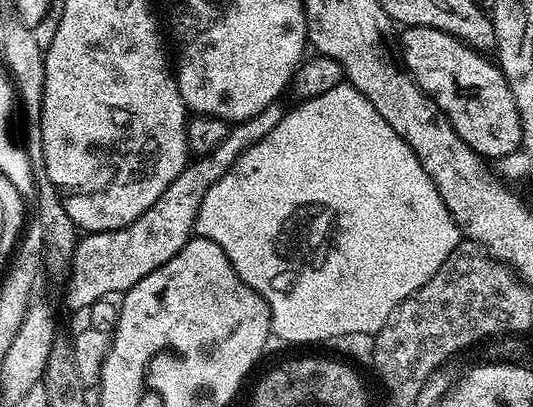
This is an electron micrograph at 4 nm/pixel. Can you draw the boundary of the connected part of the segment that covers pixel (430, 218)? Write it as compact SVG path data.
M344 83L333 87L333 91L325 91L325 95L317 95L296 106L296 109L288 108L281 123L277 123L277 127L273 127L273 131L269 131L261 143L253 143L253 147L249 147L249 151L245 151L245 155L233 163L230 171L213 183L213 187L209 187L209 195L205 195L197 211L195 233L217 243L221 251L225 251L239 278L262 295L271 312L271 332L276 338L292 341L295 345L307 345L310 341L327 343L334 336L354 332L376 334L399 303L437 274L438 268L461 242L460 231L449 215L433 179L425 175L425 167L421 167L417 155L413 155L405 139L401 139L401 135L397 135L397 131L393 131L393 127L389 127L381 115L377 115L373 103L369 103L361 91Z

